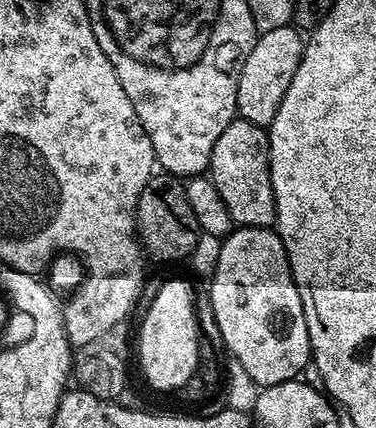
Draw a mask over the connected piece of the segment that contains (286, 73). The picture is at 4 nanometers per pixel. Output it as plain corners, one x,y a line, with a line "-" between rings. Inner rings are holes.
293,25
272,28
272,32
255,37
252,52
248,52
248,60
240,68
240,84
236,84
237,117
269,128
284,100
284,92
288,92
288,84
292,84
292,76
296,76
296,68
300,68
303,49
303,31

